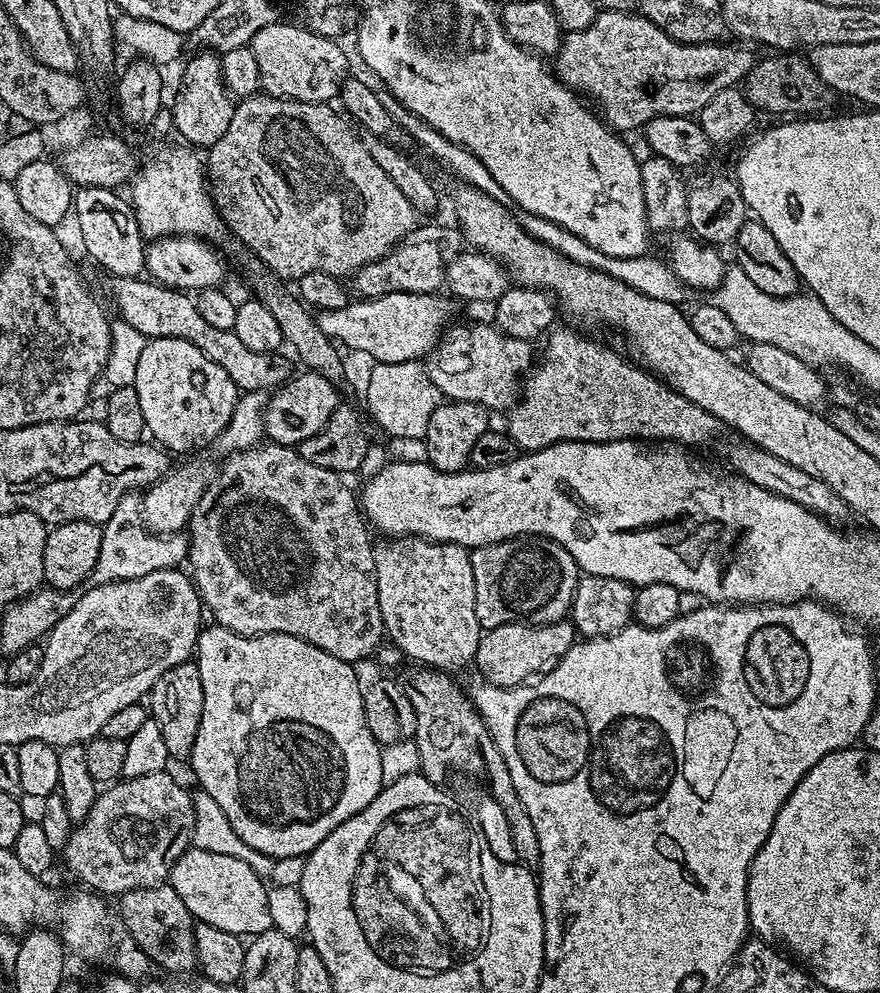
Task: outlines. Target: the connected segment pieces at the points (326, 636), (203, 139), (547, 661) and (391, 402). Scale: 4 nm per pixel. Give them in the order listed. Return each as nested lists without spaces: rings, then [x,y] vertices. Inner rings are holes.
[[[261,443],[255,448],[248,448],[245,452],[234,452],[220,468],[220,473],[209,483],[208,491],[204,493],[202,514],[197,514],[188,522],[186,529],[190,537],[188,545],[187,563],[192,564],[190,575],[196,585],[203,607],[212,611],[217,625],[228,628],[243,636],[261,636],[262,634],[290,634],[294,638],[302,638],[318,650],[326,650],[326,654],[334,654],[334,658],[342,658],[349,662],[364,660],[381,647],[386,633],[382,612],[379,609],[378,582],[375,578],[374,541],[368,537],[369,527],[362,515],[358,503],[357,493],[351,492],[344,485],[345,477],[339,472],[322,470],[322,466],[314,466],[314,462],[306,462],[295,447],[286,444]]]
[[[200,50],[196,54],[180,76],[180,89],[172,104],[172,124],[177,134],[185,140],[181,140],[185,145],[196,150],[207,150],[218,142],[218,138],[222,138],[222,134],[226,134],[230,118],[234,118],[236,104],[224,86],[221,57],[209,50]]]
[[[571,623],[558,624],[507,624],[497,628],[487,629],[478,642],[478,650],[474,659],[474,668],[481,672],[487,683],[499,688],[516,688],[519,684],[526,684],[542,678],[552,672],[562,662],[562,658],[577,643],[578,633]]]
[[[390,362],[371,365],[368,372],[368,385],[364,388],[364,400],[368,403],[367,415],[372,415],[371,423],[381,428],[388,436],[397,436],[400,440],[423,441],[426,426],[430,426],[430,414],[442,403],[438,386],[430,382],[423,363]]]

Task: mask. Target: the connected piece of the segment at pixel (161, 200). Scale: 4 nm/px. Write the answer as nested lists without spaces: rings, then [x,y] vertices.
[[[187,147],[164,148],[161,152],[156,152],[144,164],[136,170],[129,186],[128,198],[135,214],[139,230],[143,234],[145,241],[151,242],[161,240],[163,236],[194,236],[197,240],[207,240],[217,242],[226,236],[224,219],[216,210],[216,203],[212,201],[212,193],[208,187],[205,169],[195,151]]]

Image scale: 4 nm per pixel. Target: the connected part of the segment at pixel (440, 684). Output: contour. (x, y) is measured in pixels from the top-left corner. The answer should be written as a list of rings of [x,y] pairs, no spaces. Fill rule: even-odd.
[[[424,666],[419,672],[416,669],[419,667],[412,667],[402,677],[402,687],[417,715],[415,742],[422,775],[432,784],[443,785],[448,772],[461,772],[472,780],[481,780],[502,810],[520,808],[522,802],[518,798],[518,790],[514,790],[510,770],[498,746],[494,746],[494,738],[488,733],[488,727],[472,703],[471,695],[465,689],[463,692],[445,671]]]

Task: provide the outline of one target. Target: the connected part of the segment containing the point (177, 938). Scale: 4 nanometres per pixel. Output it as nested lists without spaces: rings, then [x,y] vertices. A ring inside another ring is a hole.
[[[165,882],[154,887],[130,890],[119,897],[118,904],[120,904],[118,916],[123,923],[124,931],[130,934],[130,938],[134,938],[134,942],[138,942],[142,954],[146,954],[155,967],[158,965],[168,972],[184,972],[180,974],[191,973],[188,971],[197,967],[194,919],[184,905],[184,901],[169,883]]]

